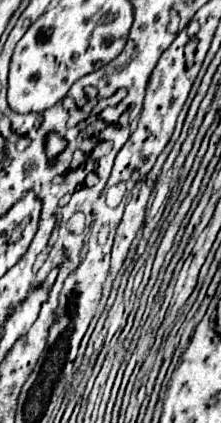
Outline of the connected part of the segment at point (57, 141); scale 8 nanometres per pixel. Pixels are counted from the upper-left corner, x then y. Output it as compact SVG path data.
M50 132L48 140L46 140L46 156L50 160L54 160L58 154L62 154L68 148L68 140L64 136L60 136L58 132Z

